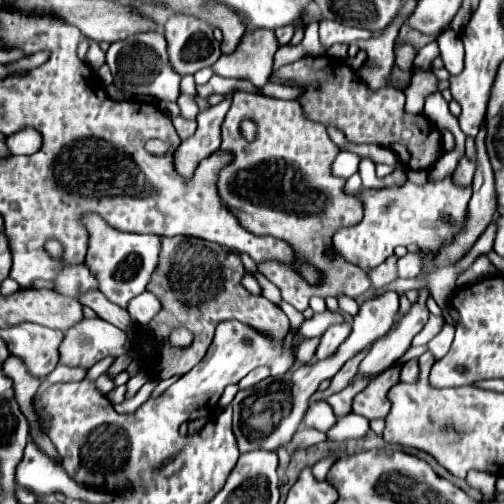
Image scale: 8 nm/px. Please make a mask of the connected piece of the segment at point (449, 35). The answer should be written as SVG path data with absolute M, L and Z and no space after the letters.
M447 30L439 38L439 50L441 50L441 60L445 62L445 68L449 74L459 74L463 70L463 42L457 32Z

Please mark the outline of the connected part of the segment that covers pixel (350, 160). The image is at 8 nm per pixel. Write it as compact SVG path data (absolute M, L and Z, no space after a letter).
M341 152L333 162L333 174L343 178L349 178L353 172L357 172L357 168L359 168L359 156L349 152Z

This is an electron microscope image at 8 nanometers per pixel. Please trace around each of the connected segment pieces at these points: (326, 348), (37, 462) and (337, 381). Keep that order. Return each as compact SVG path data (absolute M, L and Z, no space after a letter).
M335 324L331 328L327 328L327 332L321 336L321 342L317 346L317 352L315 352L315 358L317 360L325 360L329 358L331 354L335 354L335 350L341 346L341 342L349 336L351 332L351 326L349 324Z
M35 444L25 446L23 460L15 470L15 482L19 486L25 486L37 496L63 492L71 500L93 502L93 500L87 500L89 492L81 488L77 482L73 482L63 470L63 466L49 460L47 454L43 454Z
M365 348L365 350L361 350L359 354L355 354L353 358L349 358L349 360L343 364L343 368L333 376L331 386L327 388L327 392L323 392L323 394L325 394L325 398L327 398L327 396L331 396L331 394L335 394L335 392L339 392L339 390L343 390L343 388L345 388L345 386L355 378L355 370L357 370L357 366L359 366L361 358L365 356L365 352L367 352L367 348Z

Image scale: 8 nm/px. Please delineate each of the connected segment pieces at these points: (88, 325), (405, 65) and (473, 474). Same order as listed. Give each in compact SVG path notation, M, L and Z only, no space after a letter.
M81 320L65 332L65 338L59 346L61 364L91 368L105 356L123 356L131 346L129 336L117 326L101 320Z
M403 44L397 52L395 52L395 60L397 60L397 66L411 72L411 60L415 58L415 50L409 46L409 44Z
M471 470L471 472L467 474L467 482L469 482L473 488L477 488L483 498L489 498L489 496L495 494L495 480L497 480L497 478L495 478L493 474L489 474L489 472Z

